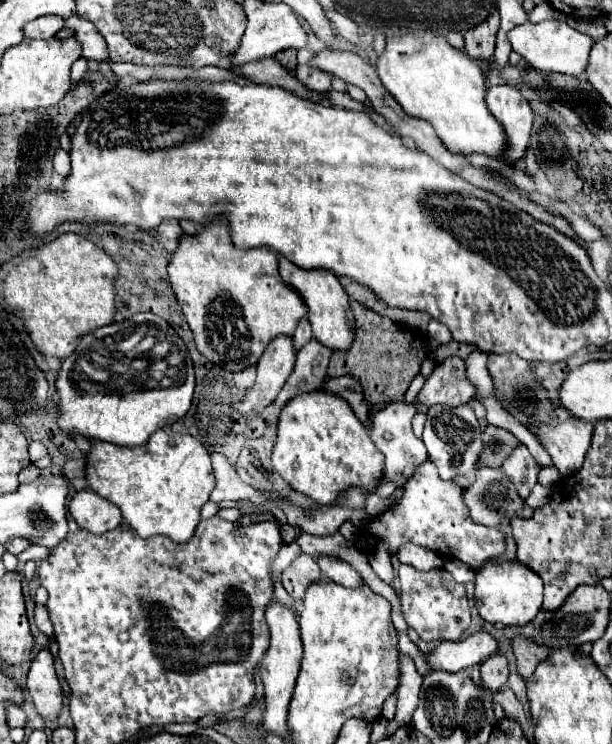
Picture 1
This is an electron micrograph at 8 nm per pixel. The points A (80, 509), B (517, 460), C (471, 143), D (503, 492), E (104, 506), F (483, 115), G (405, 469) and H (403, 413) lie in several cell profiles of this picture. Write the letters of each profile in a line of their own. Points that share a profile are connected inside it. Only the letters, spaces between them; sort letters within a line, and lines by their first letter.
A E
B
C F
D
G H

